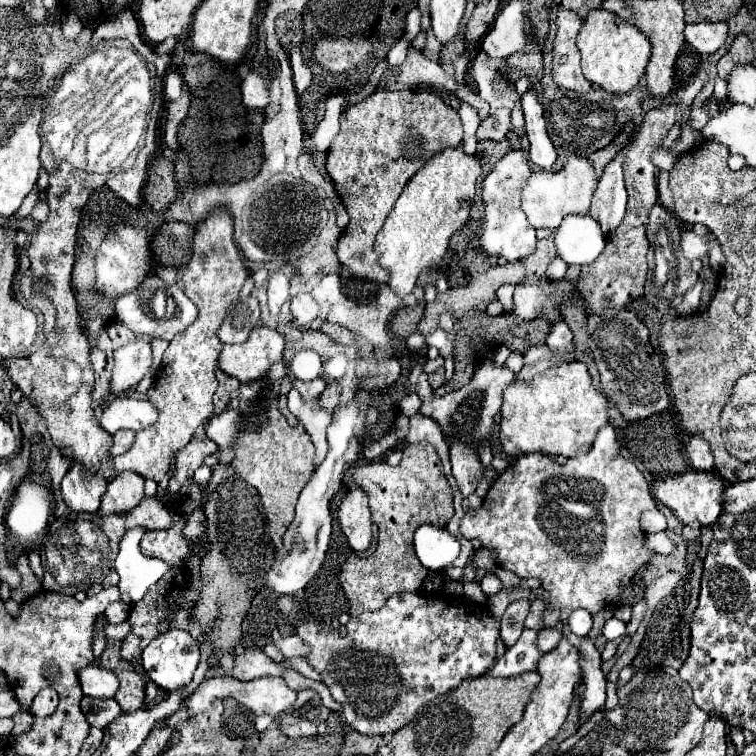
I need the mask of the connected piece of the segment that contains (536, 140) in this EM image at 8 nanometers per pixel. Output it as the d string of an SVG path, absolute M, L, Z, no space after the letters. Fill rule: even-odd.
M529 89L523 99L523 113L525 113L525 125L527 125L527 137L531 143L529 149L529 161L541 169L553 169L557 161L557 149L545 129L543 109L535 97L535 91Z

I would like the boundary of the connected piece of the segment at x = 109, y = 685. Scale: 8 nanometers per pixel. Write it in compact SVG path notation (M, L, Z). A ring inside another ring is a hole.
M89 665L79 671L79 683L85 695L97 699L113 699L119 689L119 679L111 669L99 669L99 665Z

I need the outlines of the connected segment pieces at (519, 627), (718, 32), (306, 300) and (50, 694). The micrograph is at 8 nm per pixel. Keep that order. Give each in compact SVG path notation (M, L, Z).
M527 599L513 601L507 607L507 611L503 613L503 617L501 617L501 639L505 641L507 647L511 647L521 637L527 613L529 613L529 601Z
M697 23L685 27L685 37L693 45L693 49L701 55L713 55L717 53L729 33L727 23Z
M299 293L291 299L291 313L299 327L311 323L319 315L319 311L321 311L319 303L309 293Z
M43 689L39 691L39 695L35 697L35 703L31 703L31 711L37 717L47 717L57 709L57 693L55 689Z

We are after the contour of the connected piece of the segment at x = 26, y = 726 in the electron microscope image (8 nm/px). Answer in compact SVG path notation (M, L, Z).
M19 711L17 715L15 715L15 727L13 727L13 735L19 735L19 733L23 733L23 731L29 731L31 729L31 713L23 713L23 711Z

